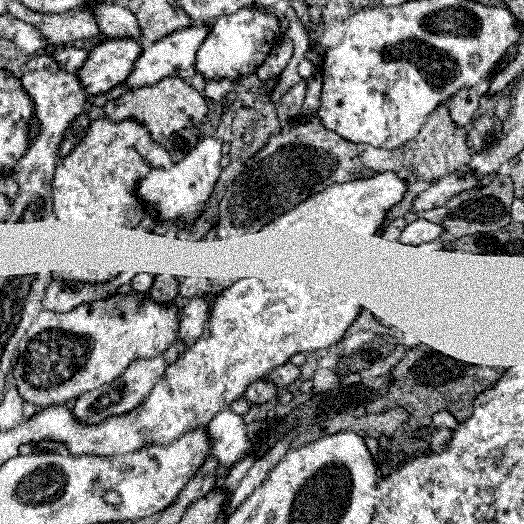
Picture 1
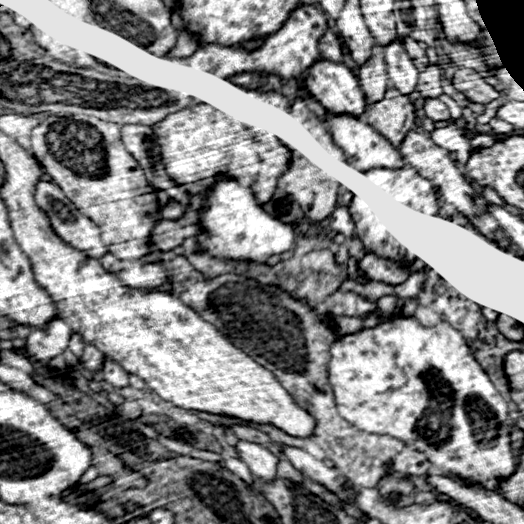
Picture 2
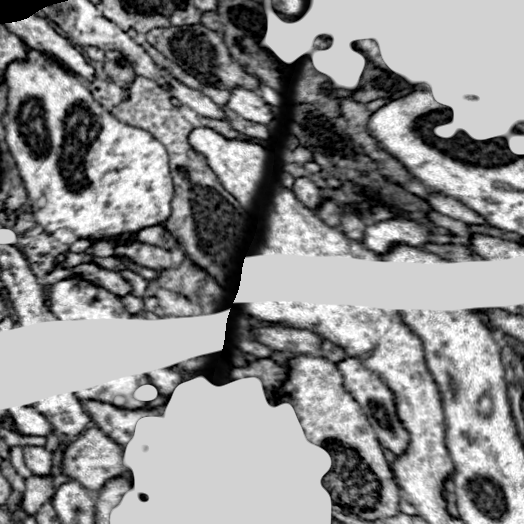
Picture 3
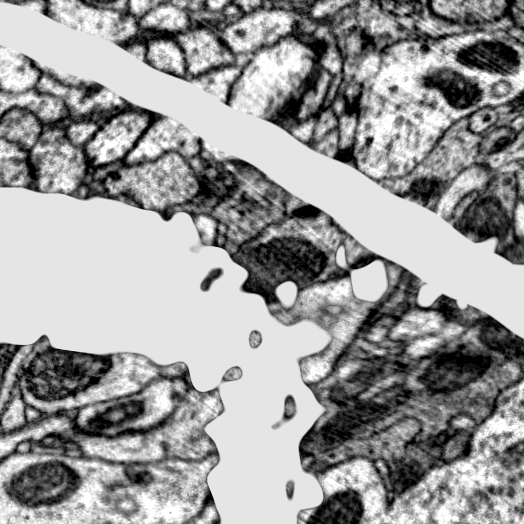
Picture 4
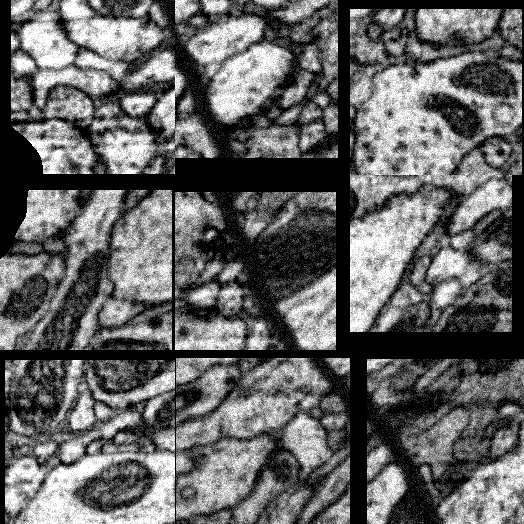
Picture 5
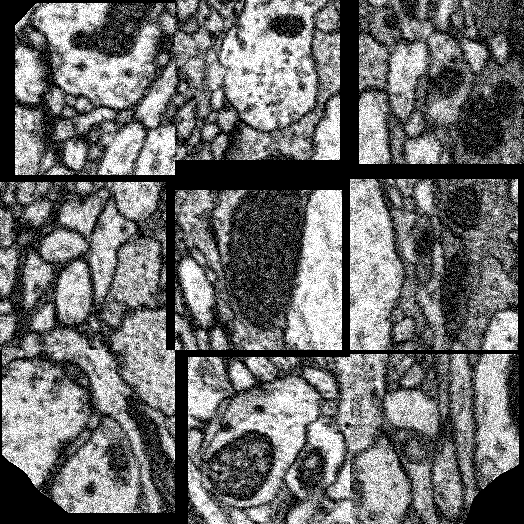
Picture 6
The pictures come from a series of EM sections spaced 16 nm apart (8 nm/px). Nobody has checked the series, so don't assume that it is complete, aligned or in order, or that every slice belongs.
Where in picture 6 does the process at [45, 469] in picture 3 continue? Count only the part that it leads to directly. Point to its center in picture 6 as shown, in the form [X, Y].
[73, 154]

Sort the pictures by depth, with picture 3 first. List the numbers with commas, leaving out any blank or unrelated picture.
3, 2, 1, 4, 5, 6

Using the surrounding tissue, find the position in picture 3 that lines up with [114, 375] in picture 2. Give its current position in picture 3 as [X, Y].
[306, 190]

